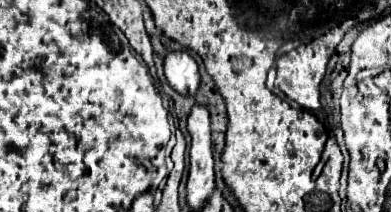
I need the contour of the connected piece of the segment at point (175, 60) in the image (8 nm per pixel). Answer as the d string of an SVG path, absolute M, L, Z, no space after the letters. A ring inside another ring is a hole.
M186 51L168 53L164 59L164 73L168 85L180 95L194 97L200 87L200 73L196 61Z

